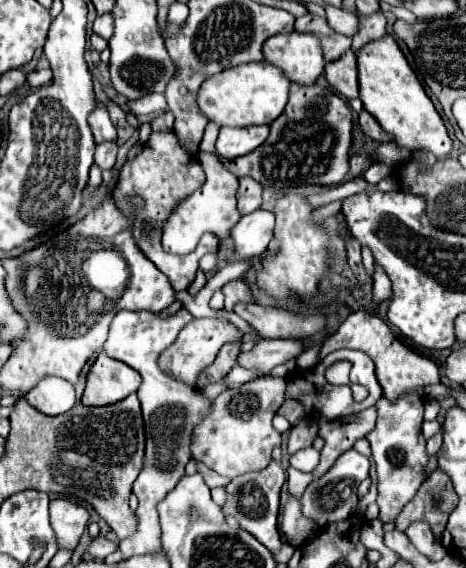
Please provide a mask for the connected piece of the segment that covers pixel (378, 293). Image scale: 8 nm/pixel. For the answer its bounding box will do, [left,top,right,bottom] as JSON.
[373,265,391,305]

